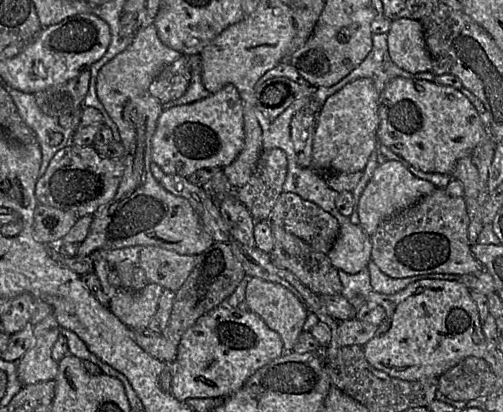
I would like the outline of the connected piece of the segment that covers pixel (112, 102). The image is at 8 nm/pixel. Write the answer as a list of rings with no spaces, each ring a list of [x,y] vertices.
[[[154,25],[139,29],[132,37],[127,48],[107,62],[96,77],[97,97],[109,118],[115,123],[119,141],[124,147],[122,161],[124,172],[113,200],[101,206],[91,217],[91,224],[85,240],[78,244],[78,256],[90,256],[94,251],[114,250],[130,246],[159,246],[180,255],[198,256],[212,242],[188,200],[176,196],[164,189],[151,172],[151,138],[156,129],[157,120],[163,111],[163,104],[148,93],[148,87],[161,71],[182,55],[166,46],[158,37]]]

